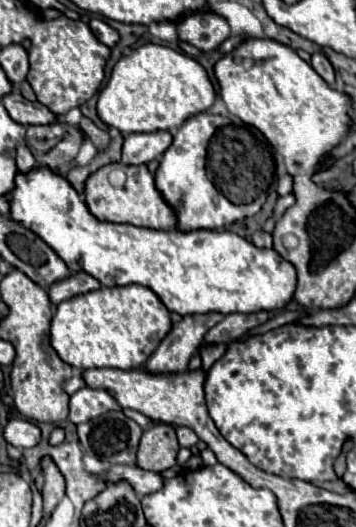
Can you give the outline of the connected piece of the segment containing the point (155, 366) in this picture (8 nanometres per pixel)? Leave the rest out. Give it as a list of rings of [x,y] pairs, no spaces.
[[[206,313],[206,315],[186,315],[172,331],[164,337],[158,349],[144,363],[144,371],[152,375],[162,373],[182,373],[188,367],[190,357],[202,345],[202,339],[210,327],[214,327],[224,315]]]

